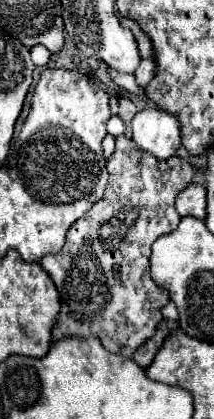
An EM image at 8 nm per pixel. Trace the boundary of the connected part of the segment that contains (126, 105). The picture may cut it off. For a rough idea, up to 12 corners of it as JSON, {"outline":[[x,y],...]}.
{"outline":[[119,97],[119,117],[127,127],[137,113],[129,97]]}

